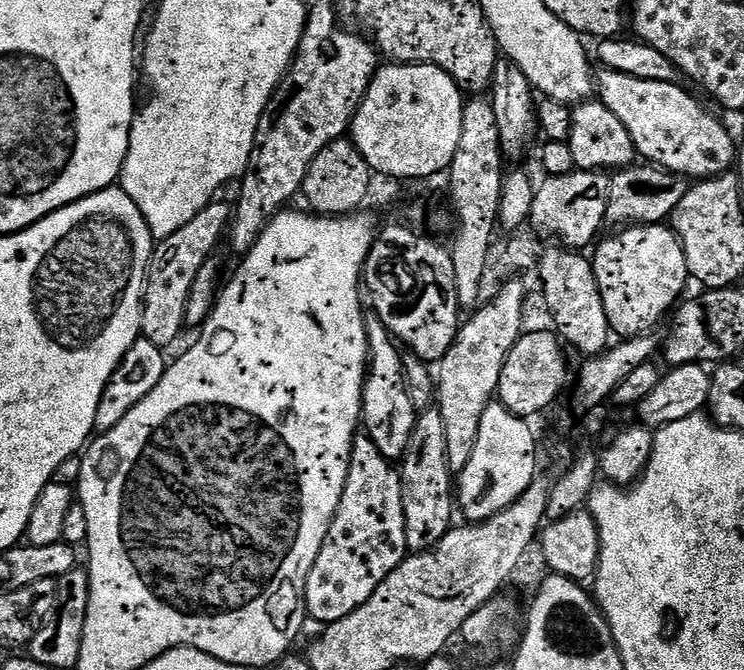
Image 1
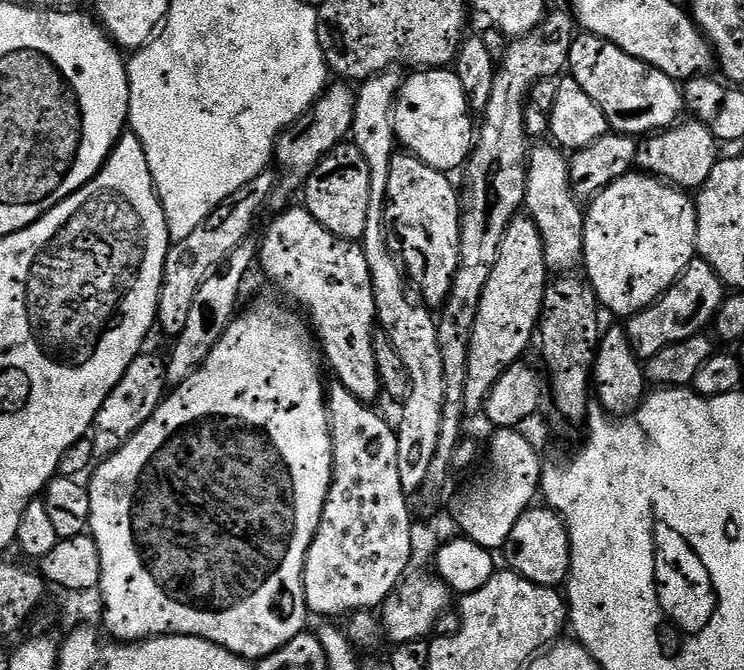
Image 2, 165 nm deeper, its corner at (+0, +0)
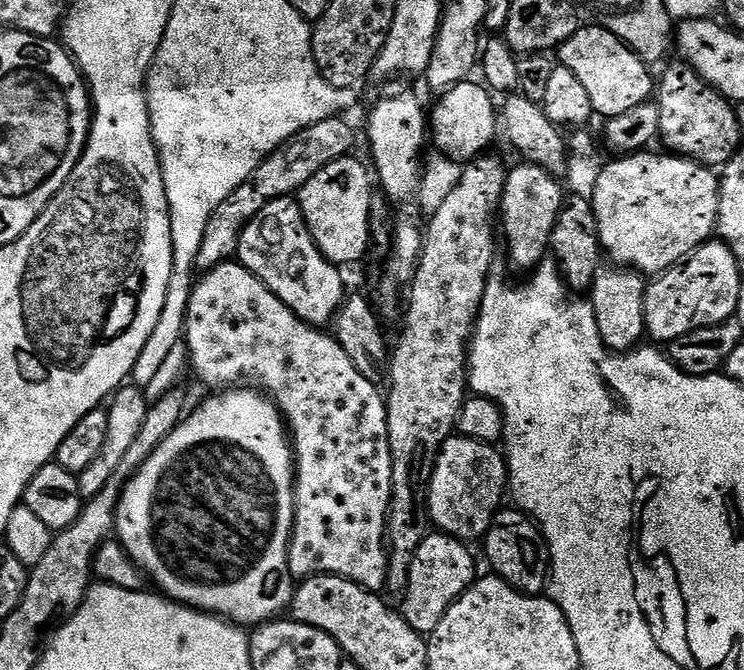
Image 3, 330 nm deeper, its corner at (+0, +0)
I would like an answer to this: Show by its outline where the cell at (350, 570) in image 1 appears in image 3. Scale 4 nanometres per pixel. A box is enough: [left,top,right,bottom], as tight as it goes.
[186,262,394,590]

